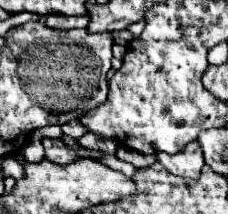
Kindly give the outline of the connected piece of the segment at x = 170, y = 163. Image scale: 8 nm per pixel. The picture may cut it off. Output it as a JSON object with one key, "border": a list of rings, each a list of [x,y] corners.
{"border":[[[198,142],[188,144],[182,152],[170,156],[164,152],[156,154],[156,160],[172,174],[176,176],[184,176],[184,178],[198,178],[200,170],[204,166],[204,156],[202,156],[202,148]]]}

